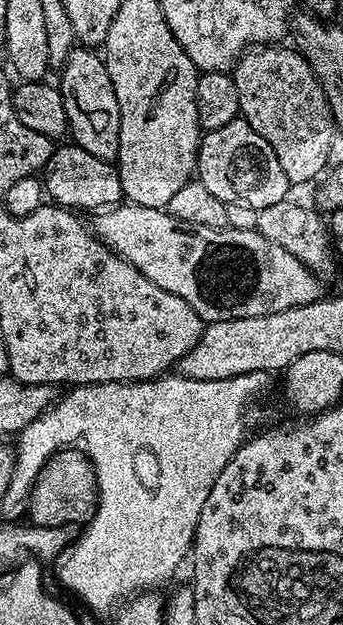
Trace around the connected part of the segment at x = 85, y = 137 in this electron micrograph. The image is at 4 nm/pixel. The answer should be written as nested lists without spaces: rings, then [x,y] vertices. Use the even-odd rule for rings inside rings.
[[[75,45],[60,68],[64,111],[67,113],[68,134],[73,145],[92,152],[100,160],[113,163],[120,148],[120,104],[108,76],[105,57],[97,49]]]

